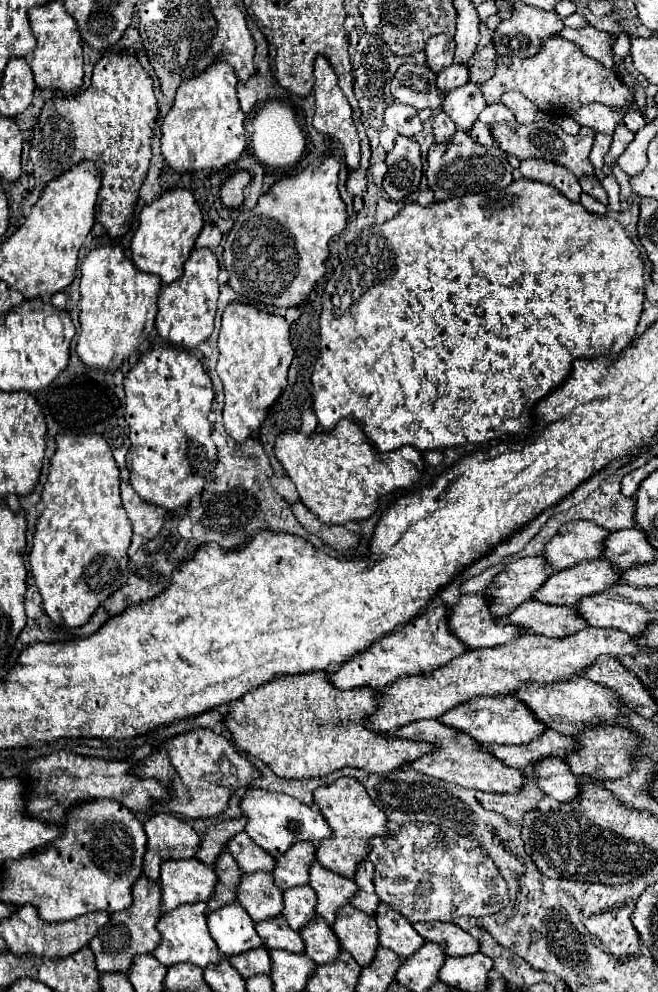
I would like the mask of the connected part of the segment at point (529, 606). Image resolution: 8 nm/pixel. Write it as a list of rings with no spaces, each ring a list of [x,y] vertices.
[[[533,600],[519,604],[511,614],[497,618],[499,624],[515,624],[533,634],[543,634],[547,638],[565,638],[577,634],[583,628],[589,628],[581,616],[575,614],[575,608],[547,606]]]

